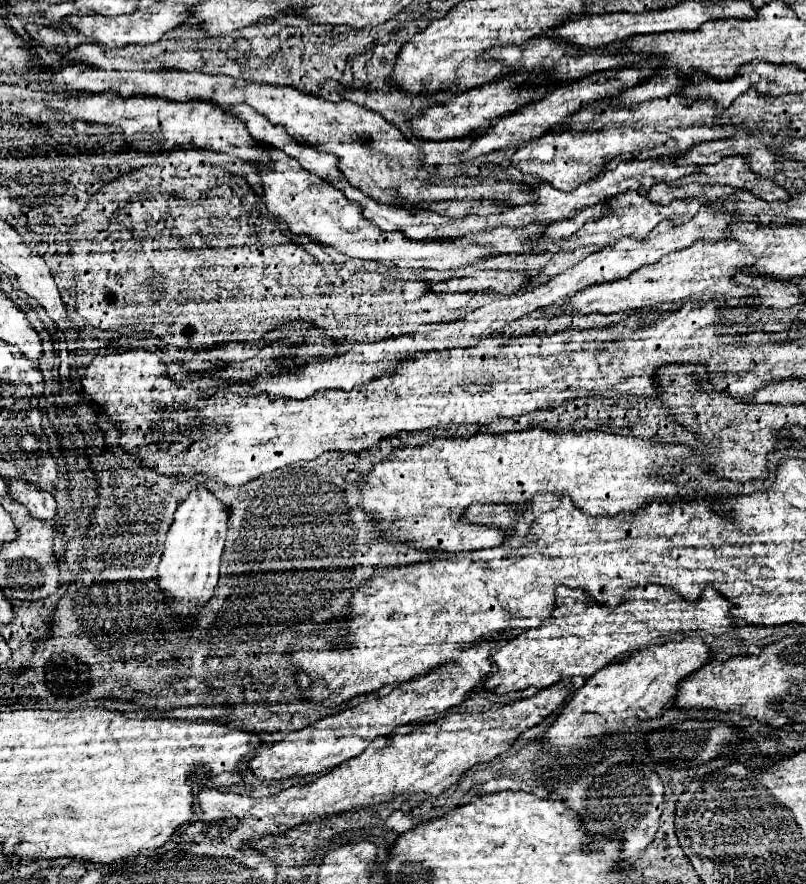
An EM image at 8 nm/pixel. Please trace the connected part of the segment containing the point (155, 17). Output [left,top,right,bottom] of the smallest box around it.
[63,1,189,49]

